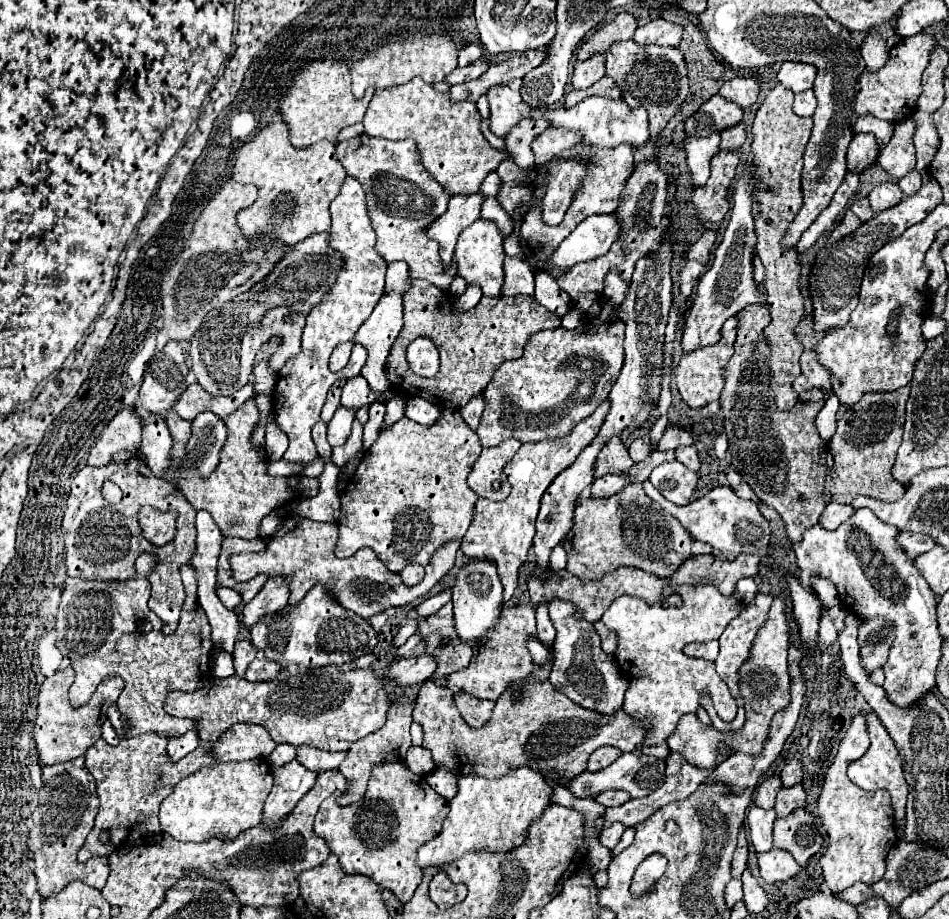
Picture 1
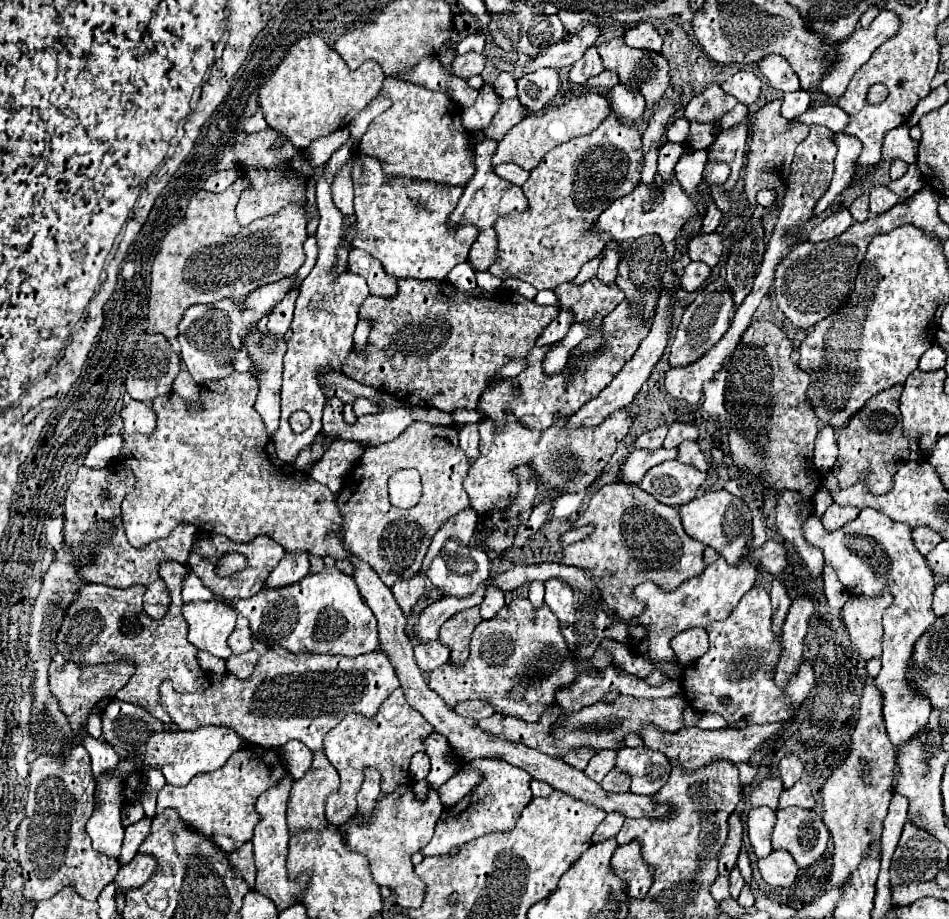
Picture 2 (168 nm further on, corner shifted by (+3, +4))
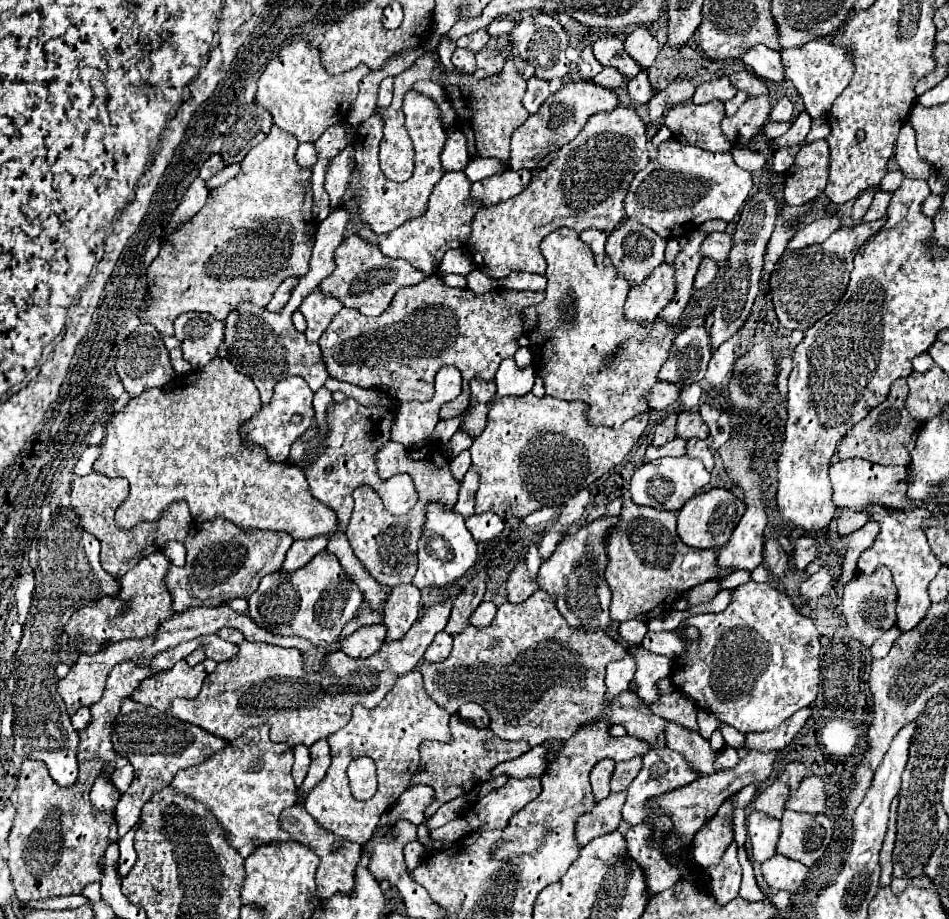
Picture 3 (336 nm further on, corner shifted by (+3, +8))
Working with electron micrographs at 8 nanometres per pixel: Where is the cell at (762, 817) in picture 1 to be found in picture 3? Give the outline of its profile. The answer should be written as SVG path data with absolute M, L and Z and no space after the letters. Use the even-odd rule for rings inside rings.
M751 810L749 818L747 818L747 834L751 840L753 858L757 862L763 862L763 860L775 856L779 832L781 832L781 826L779 826L777 818L771 818L759 810Z

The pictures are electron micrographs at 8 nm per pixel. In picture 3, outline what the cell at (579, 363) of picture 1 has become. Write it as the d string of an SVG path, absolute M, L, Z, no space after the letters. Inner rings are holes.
M663 262L655 272L645 280L643 286L631 288L625 300L625 316L637 324L649 324L657 318L665 304L675 294L675 268Z

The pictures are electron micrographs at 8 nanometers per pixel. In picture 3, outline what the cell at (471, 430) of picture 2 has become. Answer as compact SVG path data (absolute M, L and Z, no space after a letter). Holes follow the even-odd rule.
M463 450L459 456L453 458L453 462L451 462L451 474L461 482L463 476L465 476L465 472L469 470L469 466L471 466L471 452Z

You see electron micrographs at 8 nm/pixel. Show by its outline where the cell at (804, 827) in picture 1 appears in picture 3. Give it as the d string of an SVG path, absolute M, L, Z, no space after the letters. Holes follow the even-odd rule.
M785 810L781 818L781 836L777 852L813 866L827 850L833 838L833 824L825 814L805 814Z

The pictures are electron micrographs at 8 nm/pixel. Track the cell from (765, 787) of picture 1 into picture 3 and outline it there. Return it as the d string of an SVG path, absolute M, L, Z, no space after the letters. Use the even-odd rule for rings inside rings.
M775 780L771 786L767 786L753 802L751 802L751 808L755 810L761 810L761 812L767 812L769 816L773 818L781 818L783 814L783 804L789 796L789 786L783 782L783 780Z

